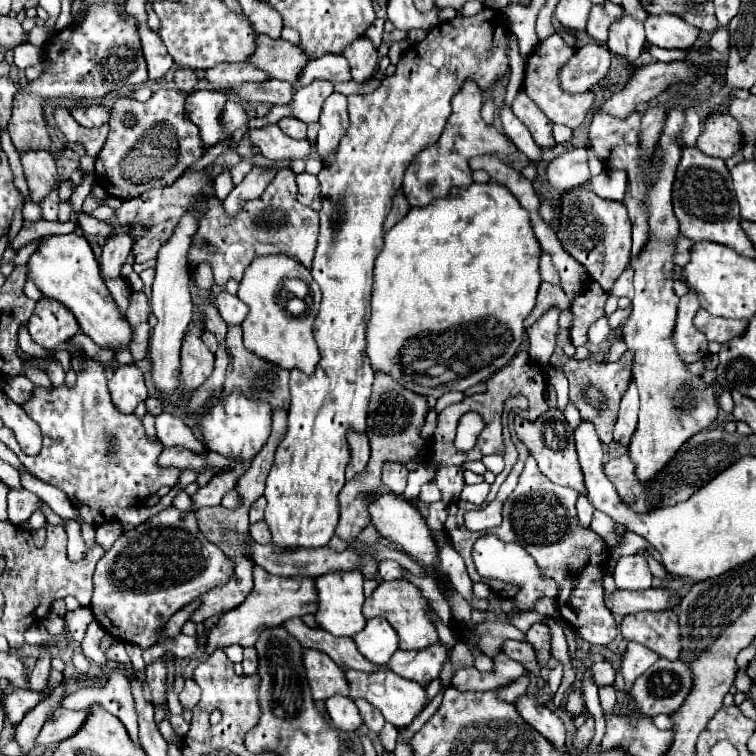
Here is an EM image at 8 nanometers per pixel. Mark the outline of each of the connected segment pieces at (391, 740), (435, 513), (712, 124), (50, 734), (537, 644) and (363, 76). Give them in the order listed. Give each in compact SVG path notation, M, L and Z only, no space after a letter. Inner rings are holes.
M386 723L386 725L382 727L382 731L378 733L378 741L380 741L380 745L382 745L388 753L394 752L397 737L398 729L396 729L394 725L390 725L390 723Z
M438 501L438 503L430 503L430 509L428 509L428 513L424 513L424 517L426 517L426 523L430 525L430 529L434 529L434 531L440 531L440 529L444 529L446 511L448 511L446 503L442 503L442 501Z
M714 113L704 121L704 131L698 137L698 149L704 155L728 159L742 149L742 127L728 113Z
M58 709L58 711L54 711L54 715L50 715L46 719L40 735L36 737L36 745L56 747L62 739L70 739L70 735L76 735L78 727L82 727L82 723L86 721L88 715L90 715L90 709L82 709L82 711Z
M534 623L526 633L526 641L532 643L536 651L550 651L550 629L546 623Z
M358 37L354 43L350 43L350 47L346 47L346 51L342 51L342 57L348 59L352 79L356 83L366 83L374 77L378 65L378 51L370 39Z

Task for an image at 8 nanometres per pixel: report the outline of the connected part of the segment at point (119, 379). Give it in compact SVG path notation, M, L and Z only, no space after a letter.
M122 365L108 381L112 403L122 413L132 413L140 401L148 399L144 375L136 365Z

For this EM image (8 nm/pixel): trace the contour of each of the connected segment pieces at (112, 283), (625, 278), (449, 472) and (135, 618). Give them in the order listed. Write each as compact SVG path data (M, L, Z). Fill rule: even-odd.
M121 277L107 279L105 284L112 297L114 297L114 301L118 303L120 311L124 313L124 311L126 311L126 307L128 307L128 303L130 303L130 287L126 285L126 281L124 281Z
M628 267L628 269L620 275L620 279L614 283L614 287L612 287L610 295L616 295L616 297L628 297L628 299L632 299L632 297L634 297L632 277L634 277L634 269L632 269L632 267Z
M460 465L440 467L436 473L436 485L442 491L442 501L452 503L460 499L460 493L464 489L464 469Z
M168 507L134 529L122 533L94 571L92 611L96 621L118 641L148 649L158 643L158 631L166 621L204 595L224 585L234 573L232 561L198 529L190 511Z

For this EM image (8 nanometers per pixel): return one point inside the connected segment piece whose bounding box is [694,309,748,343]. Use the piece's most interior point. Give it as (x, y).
(715, 328)

